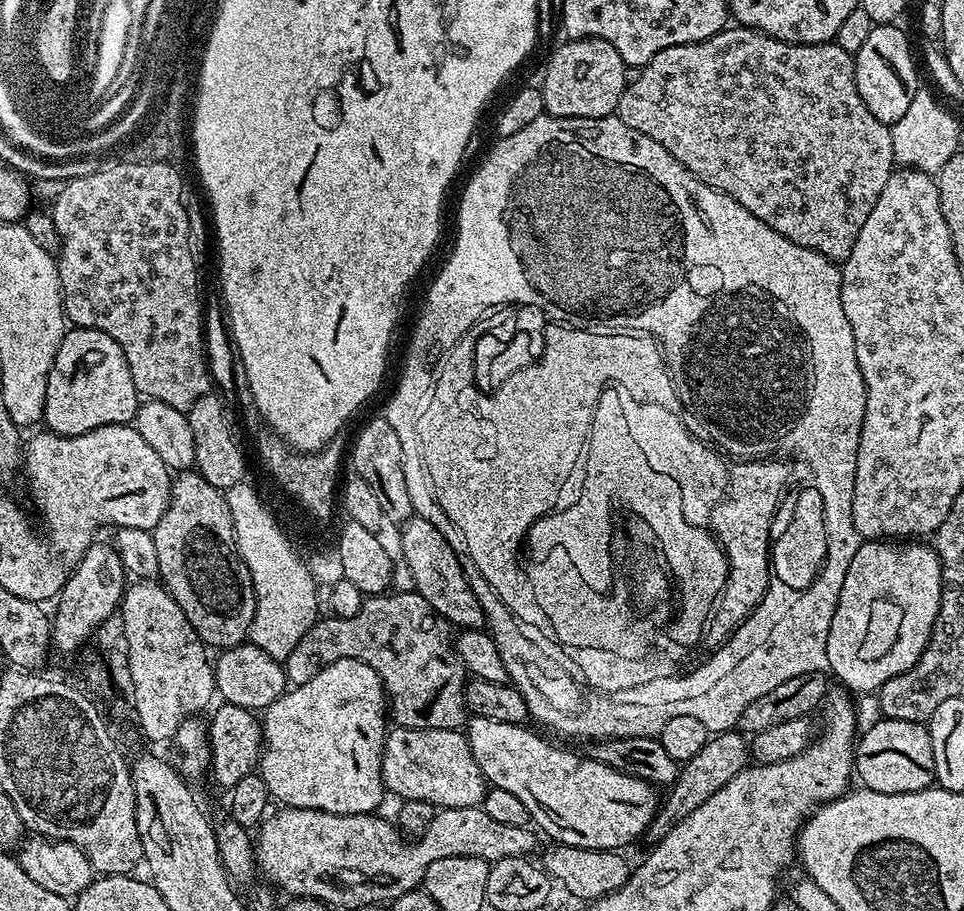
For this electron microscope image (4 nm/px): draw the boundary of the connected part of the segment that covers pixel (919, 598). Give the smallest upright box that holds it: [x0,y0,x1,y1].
[826,540,942,693]

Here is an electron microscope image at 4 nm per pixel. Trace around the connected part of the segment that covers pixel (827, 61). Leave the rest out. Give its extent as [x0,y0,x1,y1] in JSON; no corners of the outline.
[615,26,896,262]

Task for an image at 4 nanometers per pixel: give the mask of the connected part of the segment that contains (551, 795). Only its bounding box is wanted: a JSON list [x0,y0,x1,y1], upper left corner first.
[466,716,658,850]

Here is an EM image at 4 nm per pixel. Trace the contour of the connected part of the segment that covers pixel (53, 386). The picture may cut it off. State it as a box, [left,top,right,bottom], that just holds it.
[43,327,138,436]

